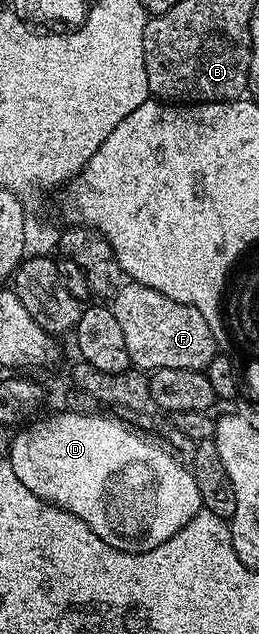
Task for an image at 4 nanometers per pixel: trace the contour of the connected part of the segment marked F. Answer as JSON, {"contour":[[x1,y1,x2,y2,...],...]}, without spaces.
{"contour":[[125,282,111,297,110,307,114,318,118,318,118,326,122,326,122,335,126,337,126,350,137,369,181,368,198,372,207,369,210,361,218,355,213,325,209,317,203,312,194,310,194,306,174,302,174,298,166,298,166,294,158,294,158,290,150,290,141,284]]}

